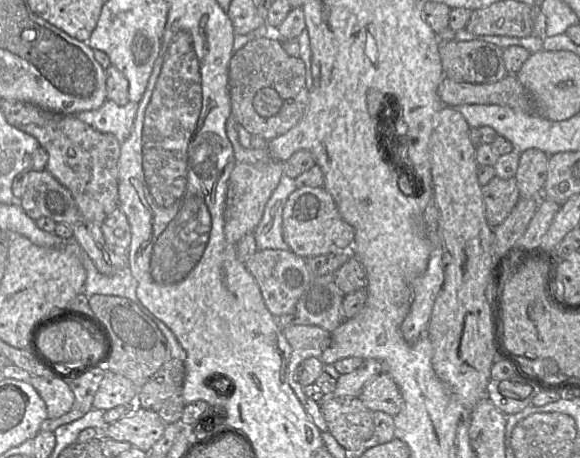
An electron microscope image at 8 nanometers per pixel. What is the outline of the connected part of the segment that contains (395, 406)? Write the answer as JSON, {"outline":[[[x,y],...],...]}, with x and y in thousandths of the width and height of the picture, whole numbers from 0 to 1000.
{"outline":[[[666,812],[634,832],[619,871],[641,900],[659,897],[678,910],[695,889],[691,856],[676,823]]]}

